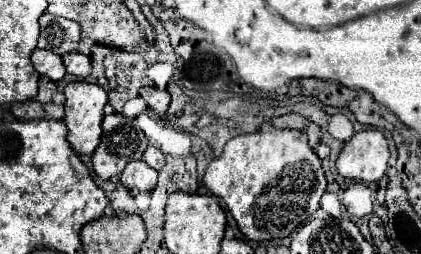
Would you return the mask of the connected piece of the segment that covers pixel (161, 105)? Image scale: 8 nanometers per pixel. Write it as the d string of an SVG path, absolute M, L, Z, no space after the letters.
M143 86L141 90L139 90L139 96L147 102L147 106L155 112L155 114L159 114L159 116L163 116L165 112L167 112L167 108L169 108L169 92L167 90L159 90L159 88L155 88L155 86Z

